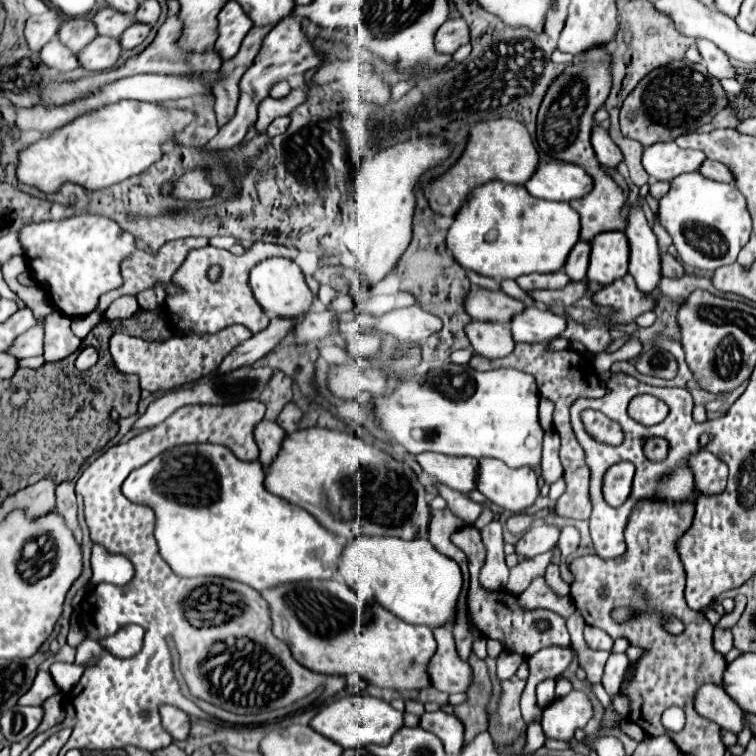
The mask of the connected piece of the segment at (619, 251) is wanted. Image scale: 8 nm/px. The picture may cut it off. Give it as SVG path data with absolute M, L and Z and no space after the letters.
M622 231L598 233L590 241L588 279L600 285L614 283L628 273L628 241Z

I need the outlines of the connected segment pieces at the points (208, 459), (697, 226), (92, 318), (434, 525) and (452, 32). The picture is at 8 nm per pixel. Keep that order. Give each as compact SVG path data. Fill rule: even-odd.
M198 443L172 447L146 465L134 469L122 491L132 503L146 505L154 511L154 537L162 559L180 577L224 577L236 579L256 591L282 585L284 581L334 579L336 561L344 549L342 541L324 529L310 513L268 493L262 485L264 469L258 461L240 461L228 447Z
M698 171L682 173L670 181L670 191L658 201L658 221L670 233L680 259L686 265L708 271L734 263L752 231L742 193L730 183L706 179Z
M92 311L90 315L76 317L76 319L72 319L72 331L76 333L76 337L84 339L102 321L102 317L104 317L104 313L100 313L100 311Z
M442 509L442 511L432 511L430 515L430 527L428 527L428 541L446 557L454 559L460 569L462 569L462 577L464 583L468 585L468 561L464 557L464 553L460 549L456 549L456 545L452 545L450 535L454 531L458 531L464 523L450 511L450 509Z
M448 19L436 33L434 47L438 53L448 53L454 55L454 51L468 43L468 25L464 25L464 19Z

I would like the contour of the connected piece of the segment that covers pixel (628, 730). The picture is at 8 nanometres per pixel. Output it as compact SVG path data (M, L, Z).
M623 721L619 726L626 735L628 735L638 743L640 743L645 737L645 732L643 731L643 729L635 723L632 723L630 721Z

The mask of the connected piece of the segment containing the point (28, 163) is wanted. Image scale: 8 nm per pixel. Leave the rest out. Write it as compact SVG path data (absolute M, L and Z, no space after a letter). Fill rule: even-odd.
M118 101L104 105L96 111L88 111L78 115L74 121L66 123L64 127L56 129L50 137L44 137L26 149L20 151L20 161L16 167L16 177L20 183L40 189L42 193L56 193L64 183L76 183L88 191L98 191L104 187L110 187L114 183L120 183L132 175L142 173L152 163L156 163L164 149L168 149L172 137L176 131L186 127L194 121L194 115L190 111L180 109L164 109L156 103L144 103L144 101Z

